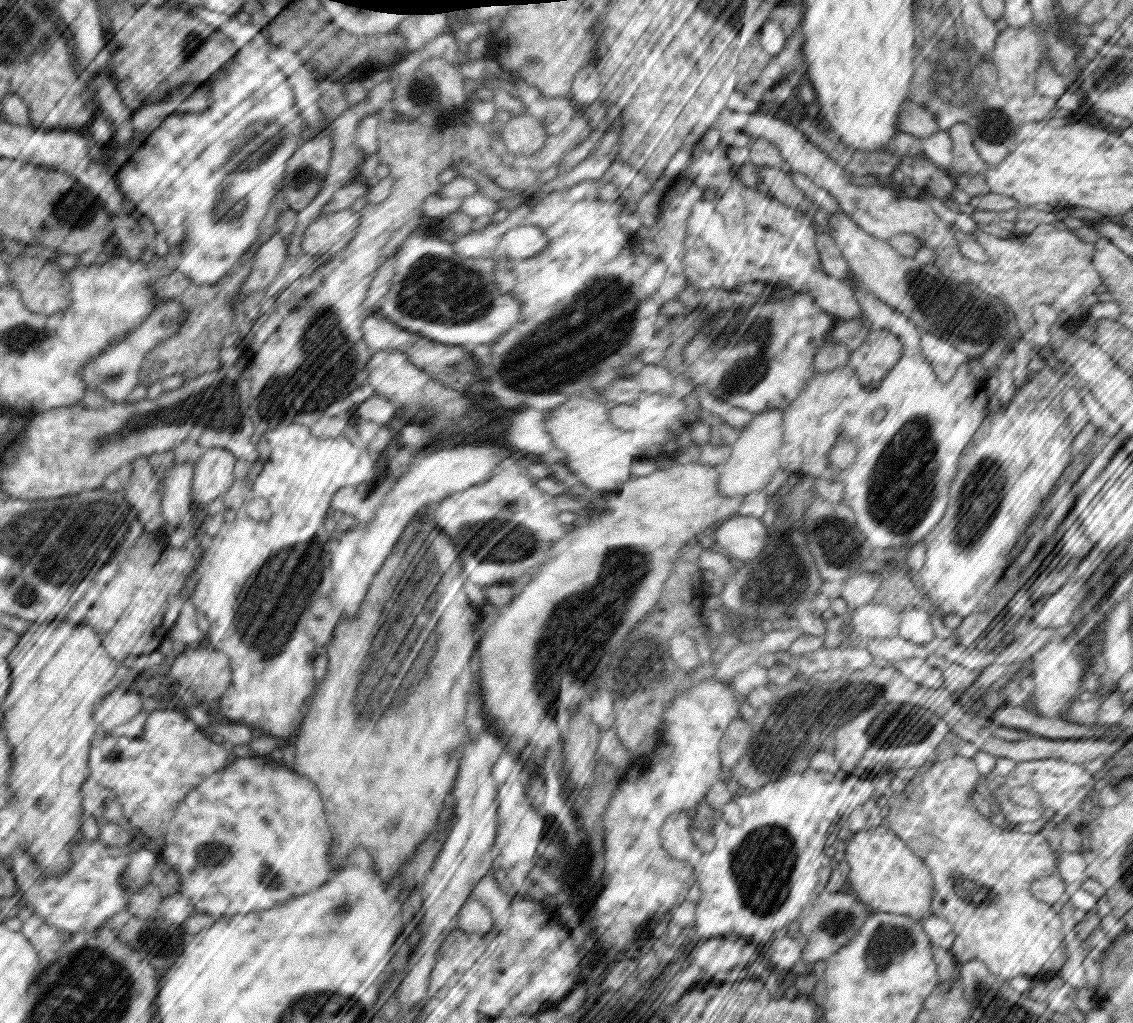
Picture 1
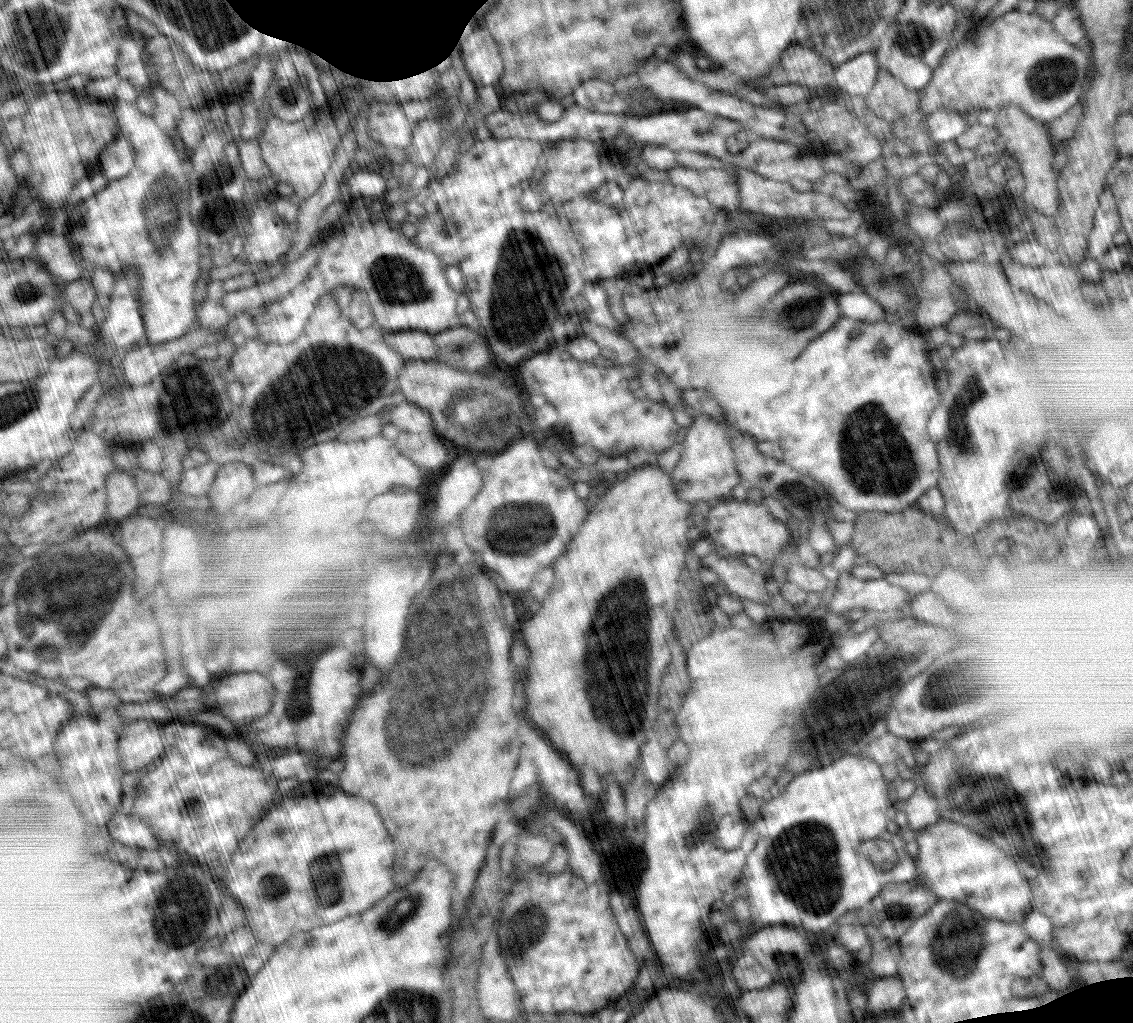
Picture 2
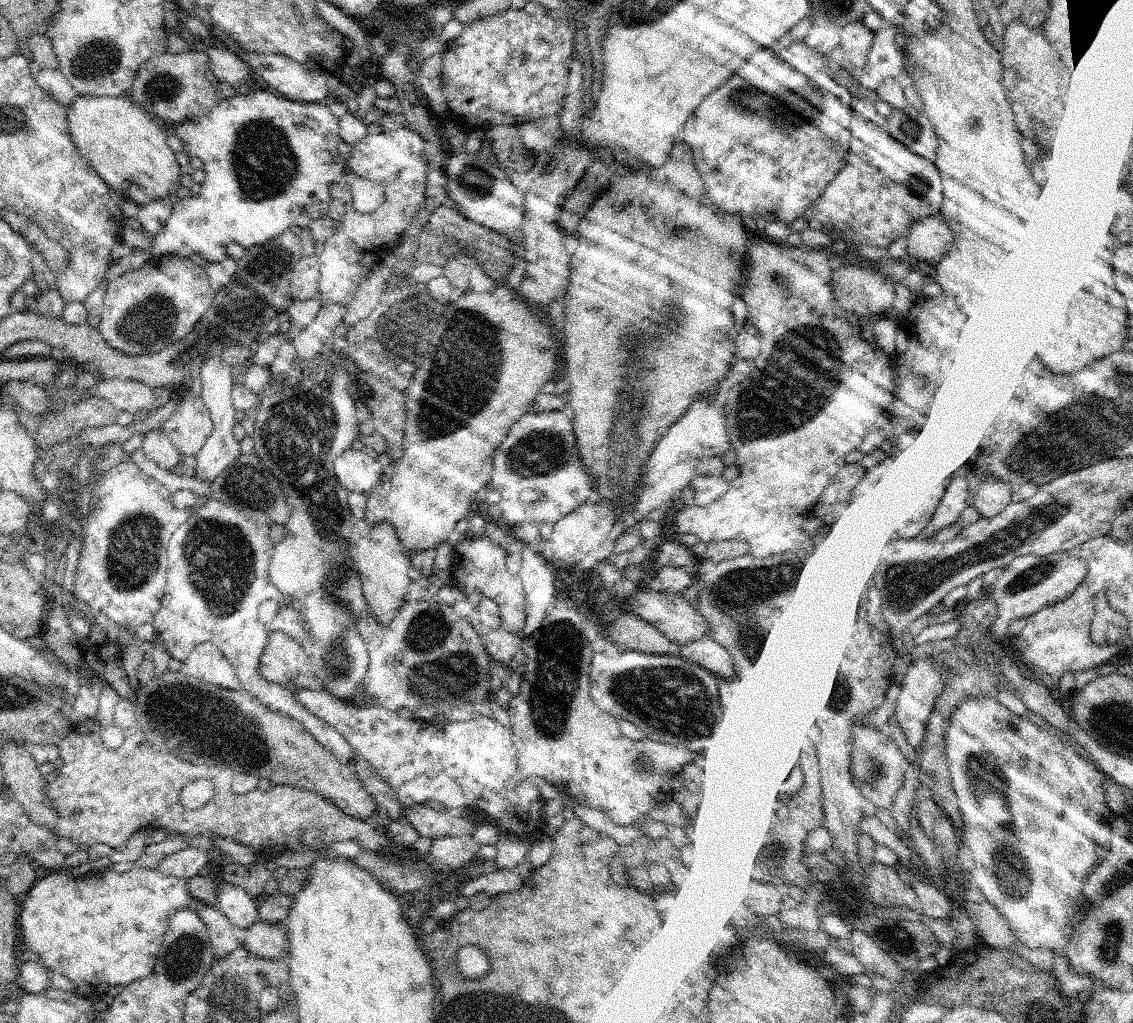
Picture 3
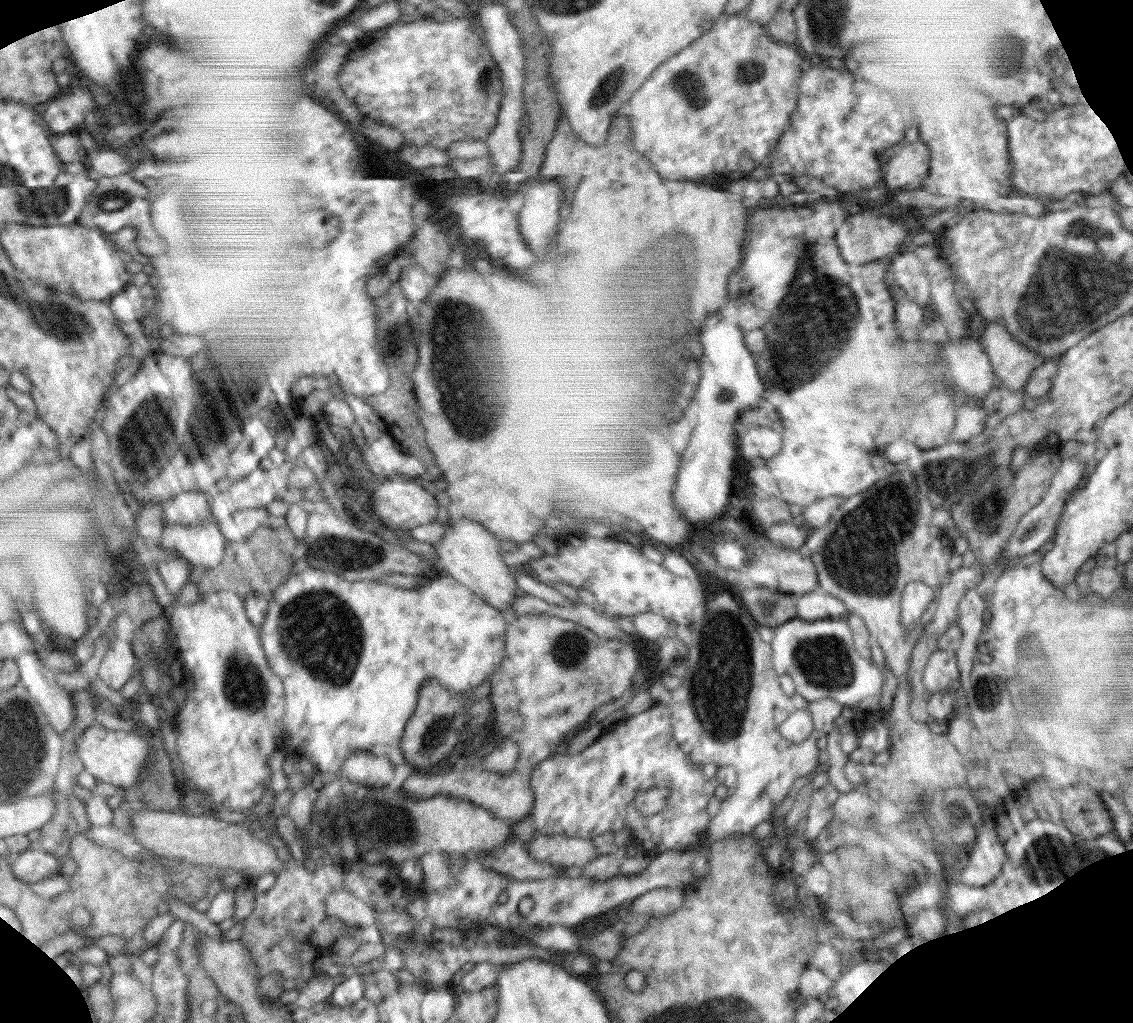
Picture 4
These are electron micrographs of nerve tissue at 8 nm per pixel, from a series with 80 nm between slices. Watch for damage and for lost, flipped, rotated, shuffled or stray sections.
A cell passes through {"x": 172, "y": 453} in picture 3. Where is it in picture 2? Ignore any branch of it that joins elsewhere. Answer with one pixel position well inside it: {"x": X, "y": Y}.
{"x": 964, "y": 597}

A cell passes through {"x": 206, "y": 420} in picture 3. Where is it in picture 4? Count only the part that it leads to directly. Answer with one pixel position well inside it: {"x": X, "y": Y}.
{"x": 241, "y": 525}

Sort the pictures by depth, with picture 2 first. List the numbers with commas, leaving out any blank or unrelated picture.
2, 4, 1, 3

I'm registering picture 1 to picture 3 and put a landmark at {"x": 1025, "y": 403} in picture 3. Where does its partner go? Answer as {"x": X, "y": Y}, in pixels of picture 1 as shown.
{"x": 119, "y": 584}

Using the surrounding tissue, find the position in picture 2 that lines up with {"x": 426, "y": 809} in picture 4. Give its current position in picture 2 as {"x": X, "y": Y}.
{"x": 820, "y": 261}

